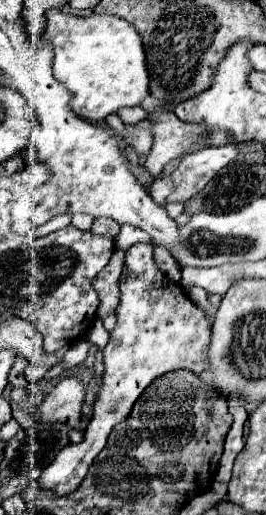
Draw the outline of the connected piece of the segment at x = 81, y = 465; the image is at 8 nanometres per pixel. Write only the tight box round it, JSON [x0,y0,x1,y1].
[32,243,210,495]

